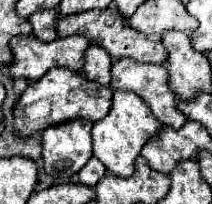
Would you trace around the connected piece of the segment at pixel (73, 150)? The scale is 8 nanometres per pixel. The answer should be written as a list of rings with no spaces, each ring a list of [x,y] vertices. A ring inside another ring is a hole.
[[[88,118],[68,120],[44,130],[44,170],[56,182],[68,182],[92,158],[92,130]]]

